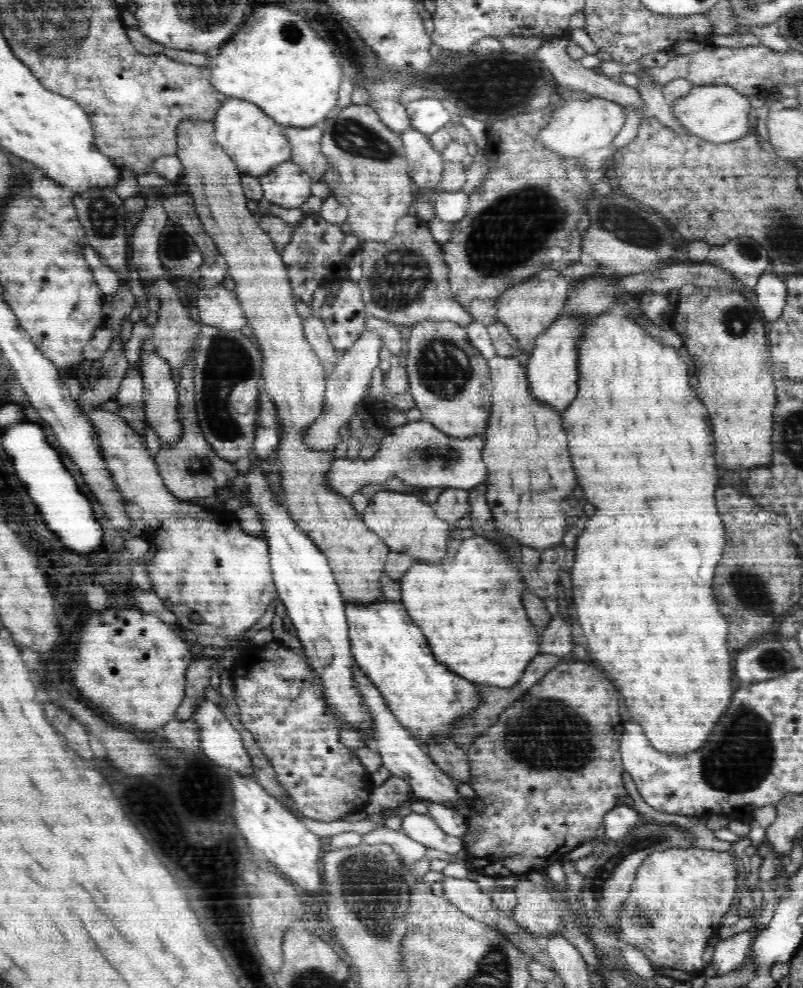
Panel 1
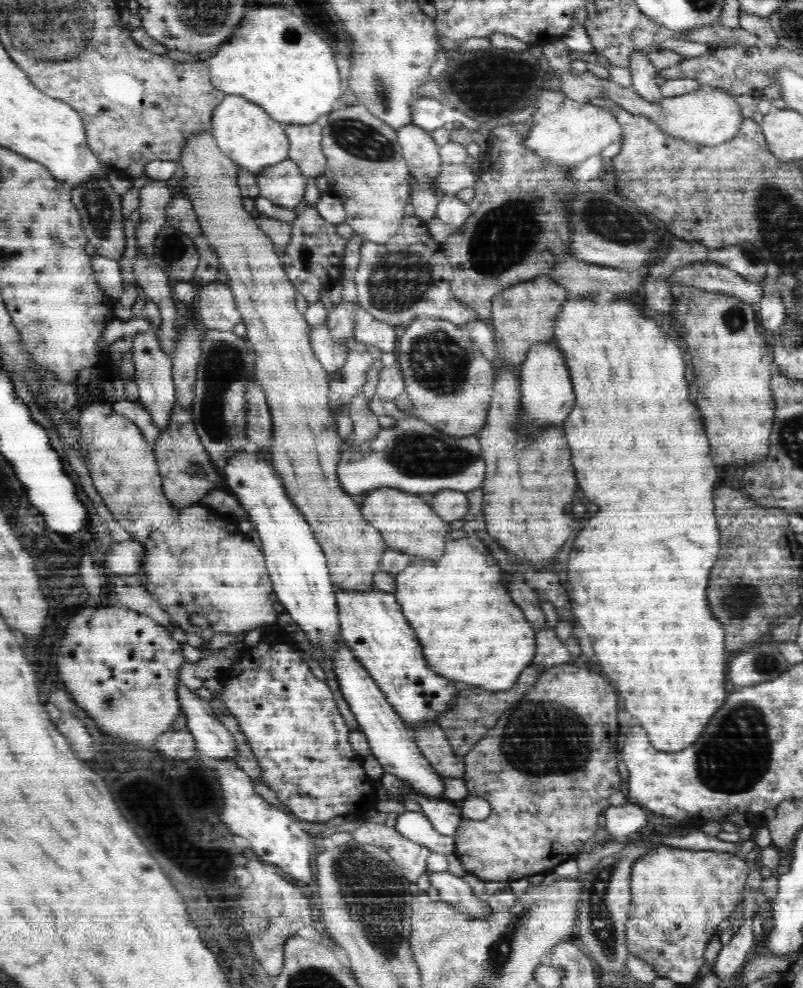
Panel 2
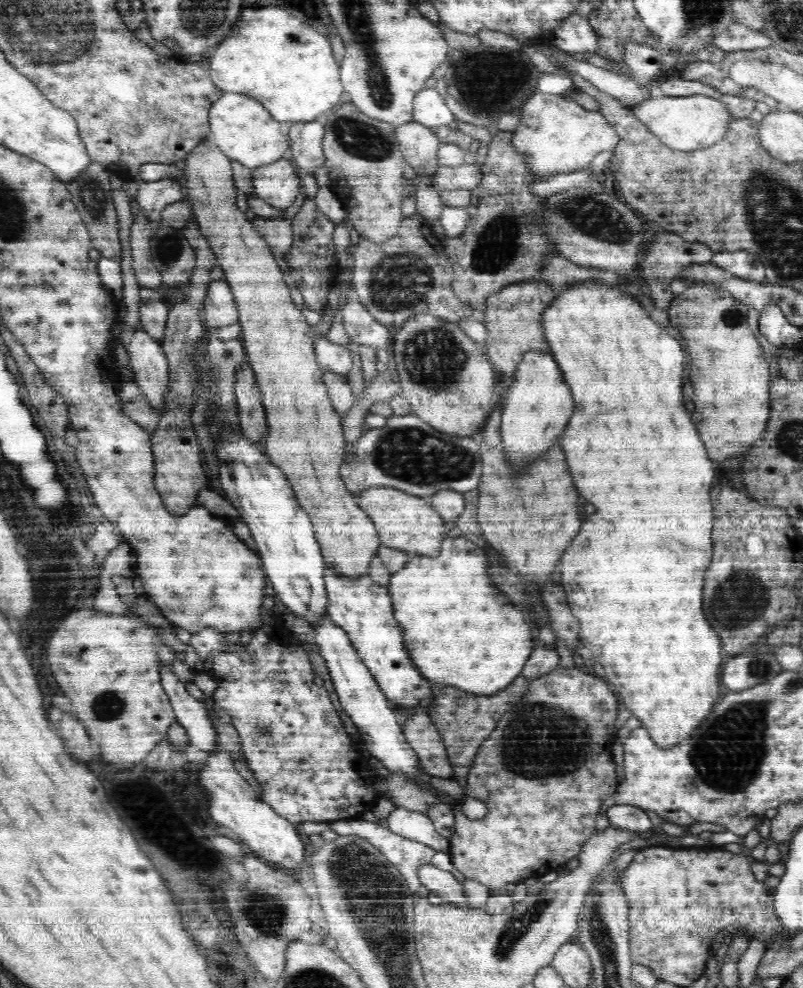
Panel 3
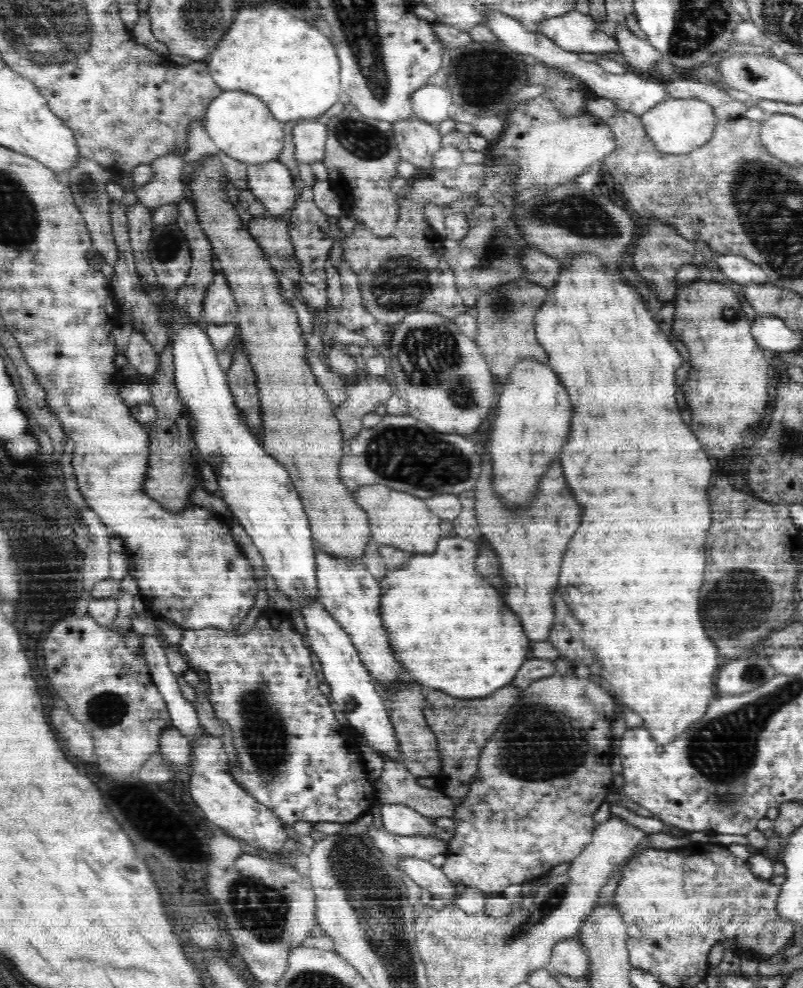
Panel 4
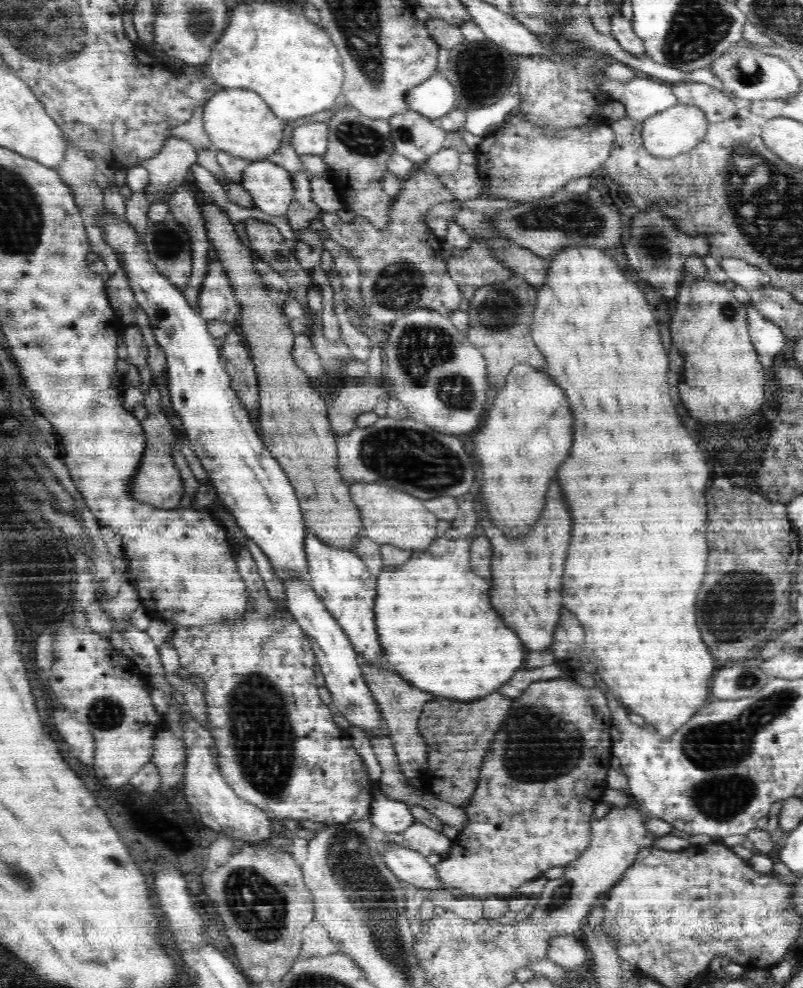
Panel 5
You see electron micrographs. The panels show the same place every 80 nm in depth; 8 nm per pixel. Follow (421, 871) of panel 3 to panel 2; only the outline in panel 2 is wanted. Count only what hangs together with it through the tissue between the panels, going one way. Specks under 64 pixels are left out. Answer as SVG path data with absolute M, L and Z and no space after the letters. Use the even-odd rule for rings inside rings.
M426 871L430 884L439 892L439 900L450 903L461 913L480 920L487 919L491 912L486 901L474 896L469 884L462 877L458 877L449 871Z

